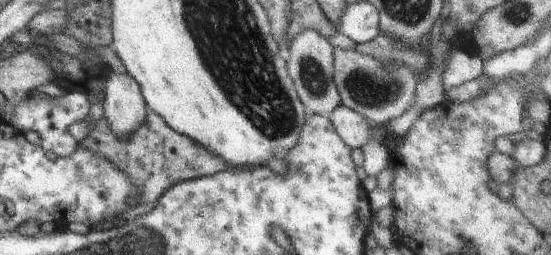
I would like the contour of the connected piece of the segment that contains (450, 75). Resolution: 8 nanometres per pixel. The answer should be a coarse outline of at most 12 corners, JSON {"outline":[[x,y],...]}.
{"outline":[[457,46],[448,51],[444,91],[483,77],[484,63]]}

